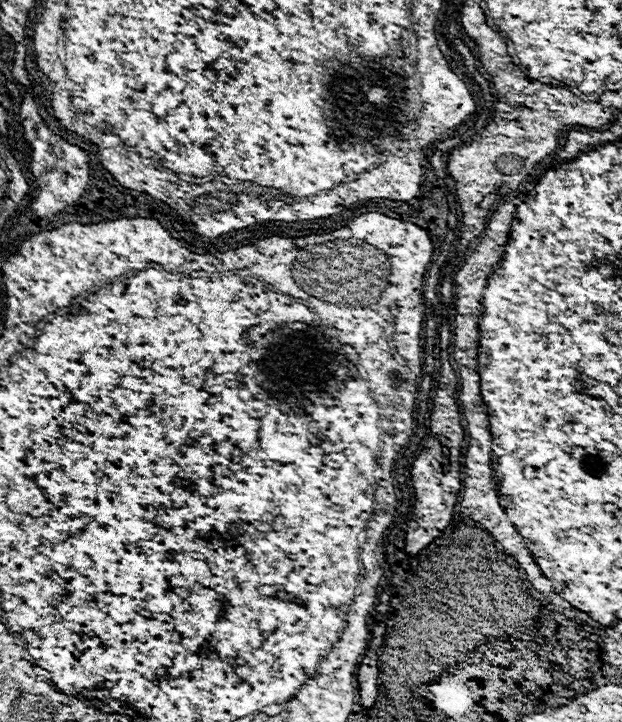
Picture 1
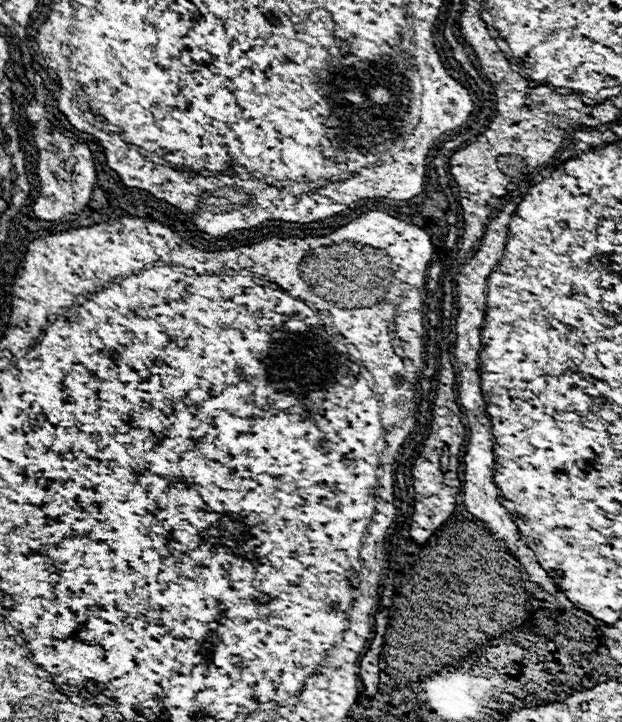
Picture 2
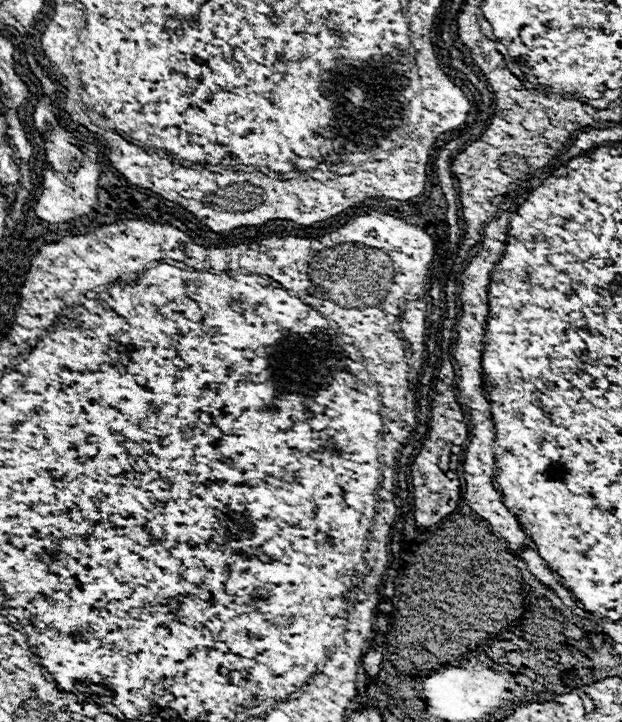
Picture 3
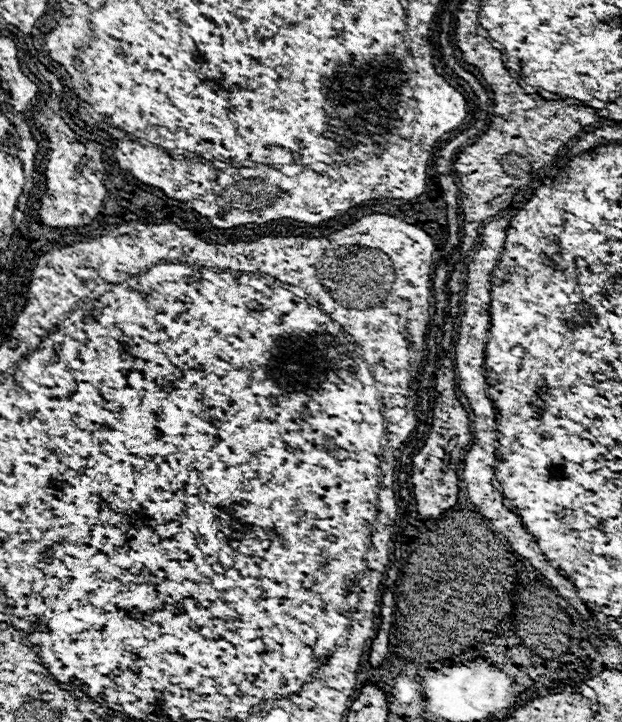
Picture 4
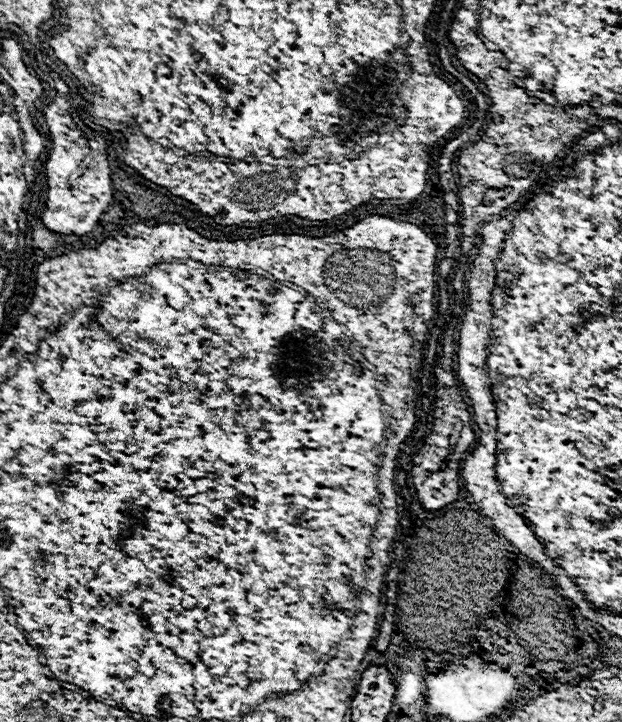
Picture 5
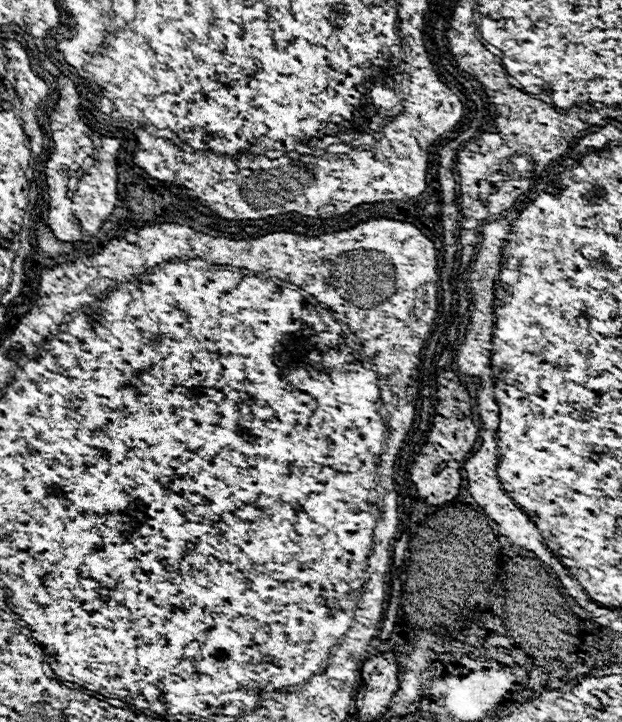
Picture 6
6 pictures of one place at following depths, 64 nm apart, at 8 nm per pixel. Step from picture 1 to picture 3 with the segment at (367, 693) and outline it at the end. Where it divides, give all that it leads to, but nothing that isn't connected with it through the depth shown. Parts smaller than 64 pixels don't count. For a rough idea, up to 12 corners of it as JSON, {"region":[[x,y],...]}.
{"region":[[370,648],[364,656],[364,672],[376,678],[380,672],[380,650]]}

